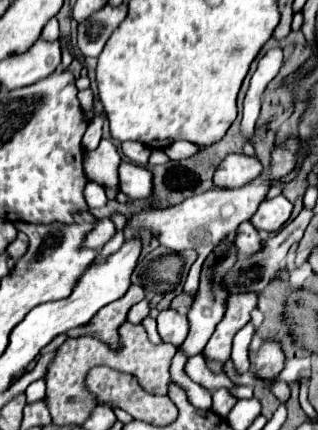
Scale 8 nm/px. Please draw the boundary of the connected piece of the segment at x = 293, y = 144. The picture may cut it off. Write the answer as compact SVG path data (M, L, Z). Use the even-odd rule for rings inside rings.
M286 141L280 149L272 151L272 165L254 181L250 181L244 187L238 189L210 189L202 195L194 195L188 197L186 201L182 201L180 205L172 205L166 209L148 209L142 213L132 213L126 221L126 227L130 227L132 231L140 233L140 231L150 231L154 237L158 237L158 243L172 251L183 251L194 249L199 255L199 266L190 268L186 281L183 286L184 293L194 294L198 289L200 282L200 271L206 261L206 257L214 251L214 245L218 245L218 241L222 241L222 237L226 237L226 233L236 231L236 227L242 221L248 221L254 211L258 209L258 205L264 201L270 181L284 177L286 173L290 173L296 165L296 157L302 151L302 143L300 141Z

